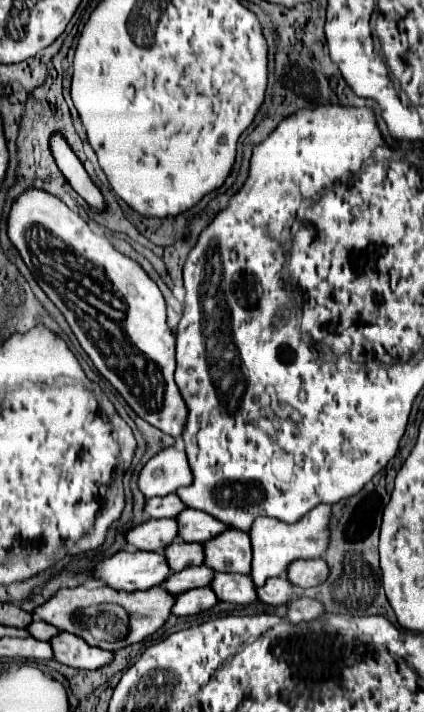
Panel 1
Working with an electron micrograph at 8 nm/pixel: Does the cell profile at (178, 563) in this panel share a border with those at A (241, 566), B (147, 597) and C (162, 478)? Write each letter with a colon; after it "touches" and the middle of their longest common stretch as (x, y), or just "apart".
A: touches (203, 553)
B: apart
C: apart

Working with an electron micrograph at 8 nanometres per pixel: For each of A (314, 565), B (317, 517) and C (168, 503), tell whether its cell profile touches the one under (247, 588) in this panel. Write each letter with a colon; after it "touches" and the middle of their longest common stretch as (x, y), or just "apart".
A: apart
B: touches (252, 581)
C: apart

